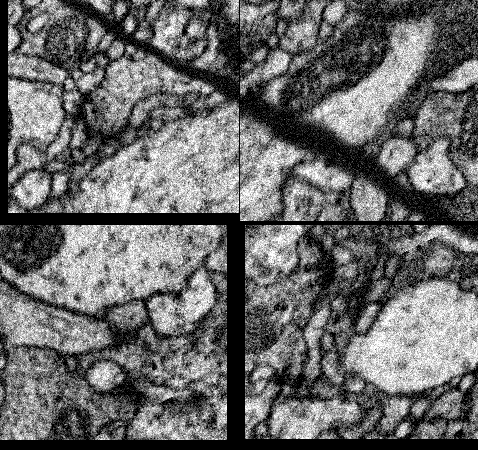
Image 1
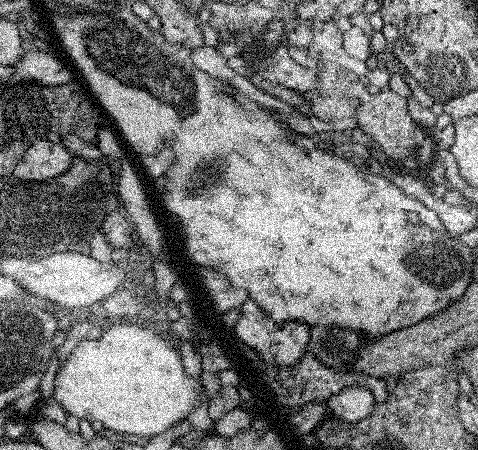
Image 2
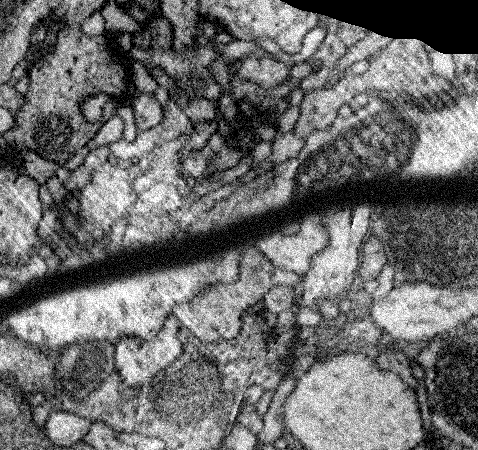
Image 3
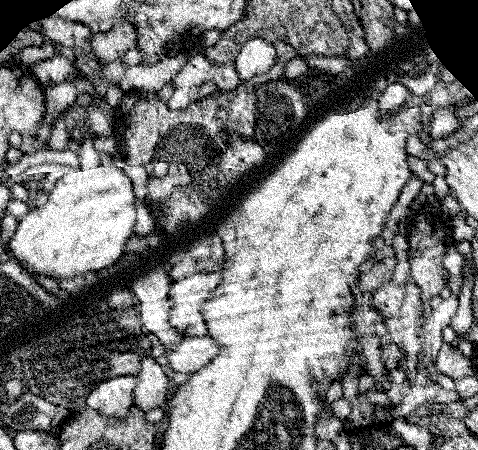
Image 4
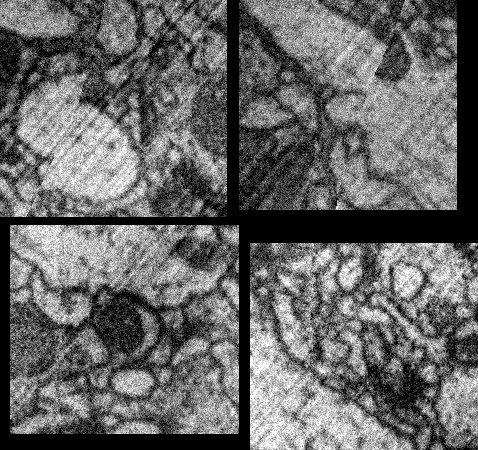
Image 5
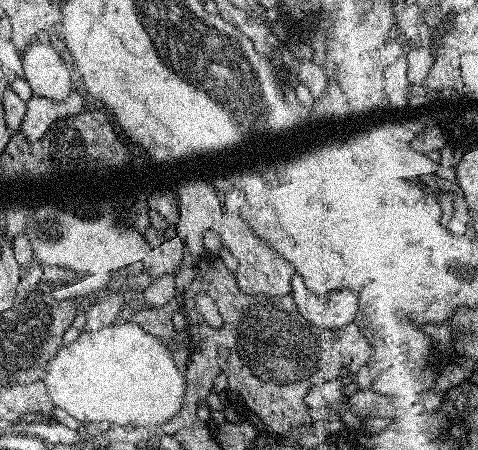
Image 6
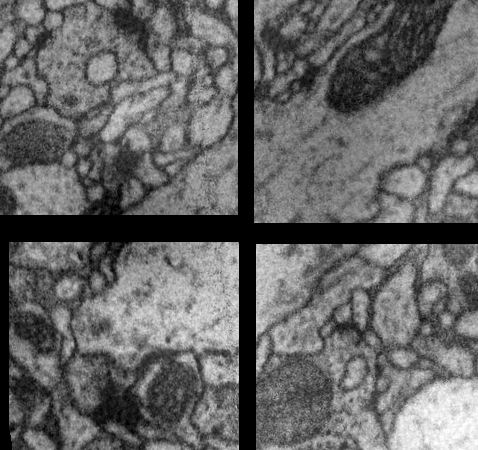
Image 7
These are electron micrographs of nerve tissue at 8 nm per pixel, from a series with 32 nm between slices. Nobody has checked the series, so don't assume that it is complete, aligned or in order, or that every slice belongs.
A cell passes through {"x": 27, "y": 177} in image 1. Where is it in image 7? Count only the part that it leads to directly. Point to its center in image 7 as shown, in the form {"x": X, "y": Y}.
{"x": 69, "y": 288}

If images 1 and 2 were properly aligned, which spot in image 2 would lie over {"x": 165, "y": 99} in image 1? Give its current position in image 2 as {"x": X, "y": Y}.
{"x": 347, "y": 136}

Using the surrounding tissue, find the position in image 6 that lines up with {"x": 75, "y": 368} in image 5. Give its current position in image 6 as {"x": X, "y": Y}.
{"x": 339, "y": 373}

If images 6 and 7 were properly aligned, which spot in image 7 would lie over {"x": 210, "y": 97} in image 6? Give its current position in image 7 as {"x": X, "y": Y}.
{"x": 380, "y": 95}

